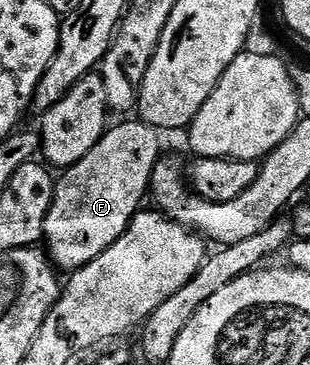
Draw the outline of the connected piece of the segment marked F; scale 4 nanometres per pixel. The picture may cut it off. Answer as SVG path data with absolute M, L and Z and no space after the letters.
M124 119L121 125L113 124L105 132L104 137L86 155L86 159L78 159L78 163L71 165L69 169L63 170L64 177L55 182L52 191L52 206L46 215L44 224L43 244L46 246L46 252L57 270L75 271L86 267L106 247L114 244L120 236L126 231L126 227L132 222L132 218L141 212L140 205L150 193L154 167L160 162L162 150L160 150L161 134L144 124L139 119Z

